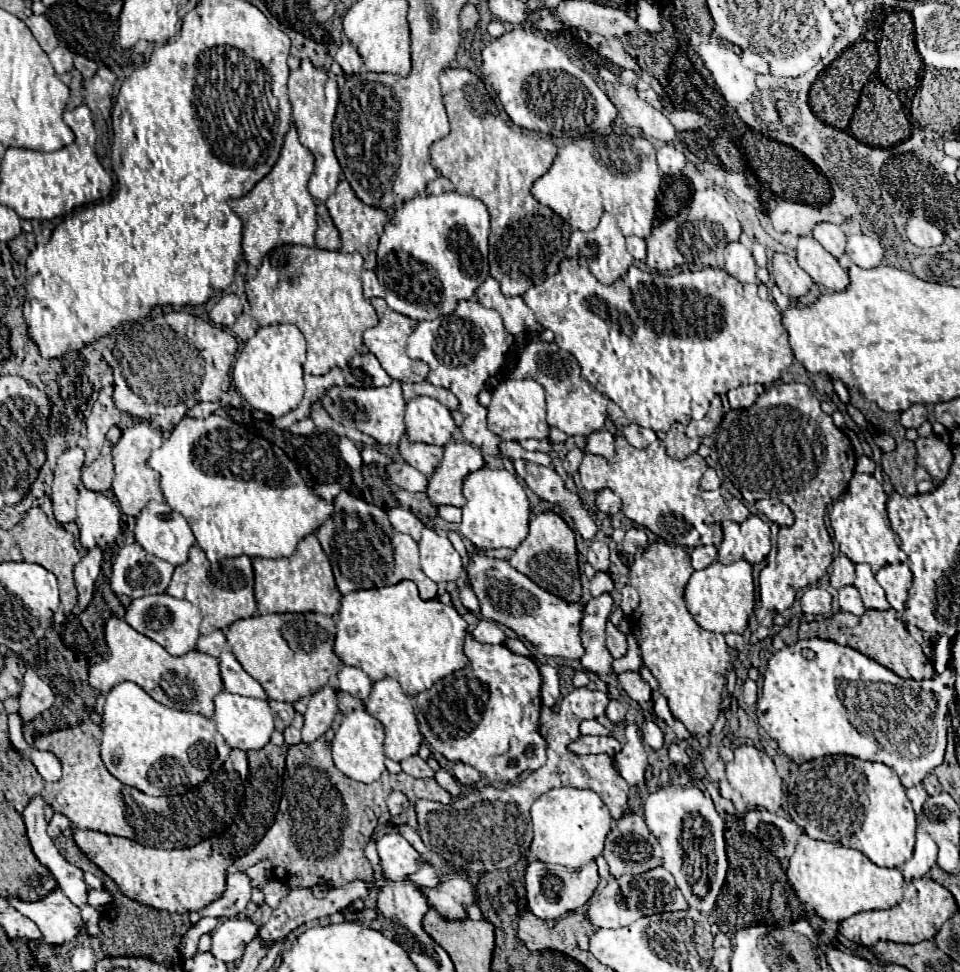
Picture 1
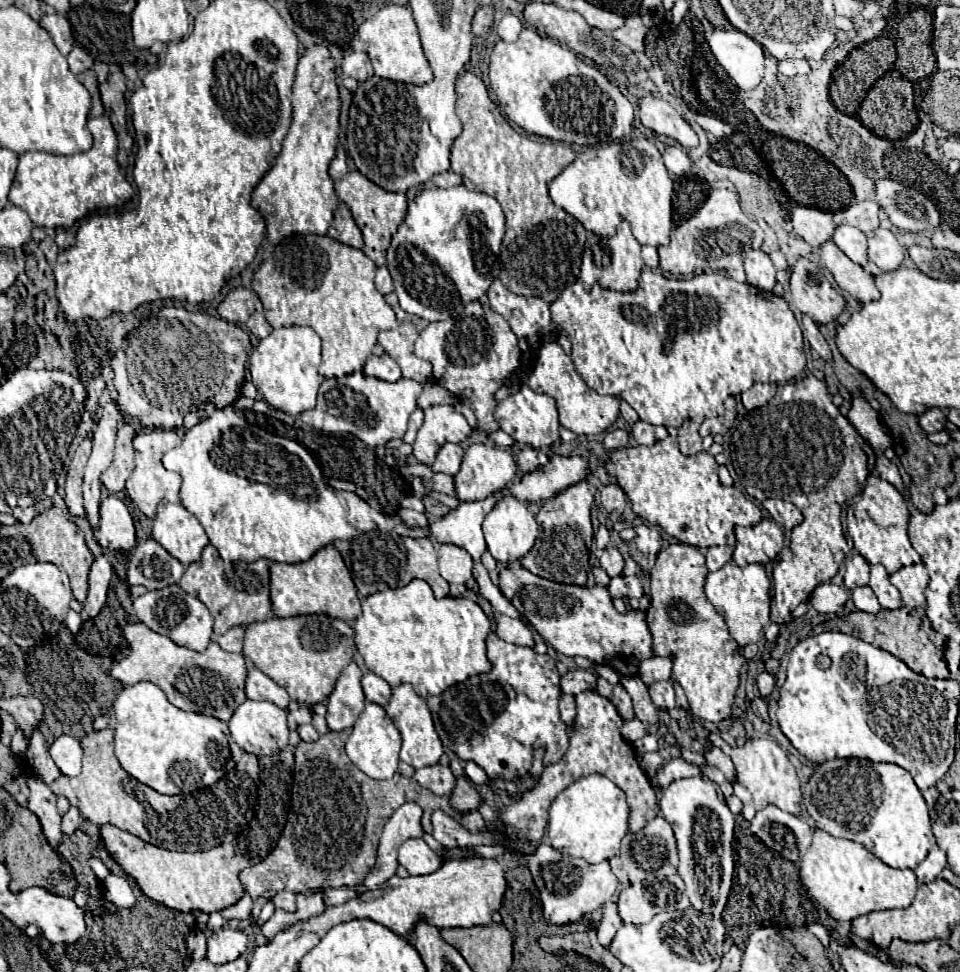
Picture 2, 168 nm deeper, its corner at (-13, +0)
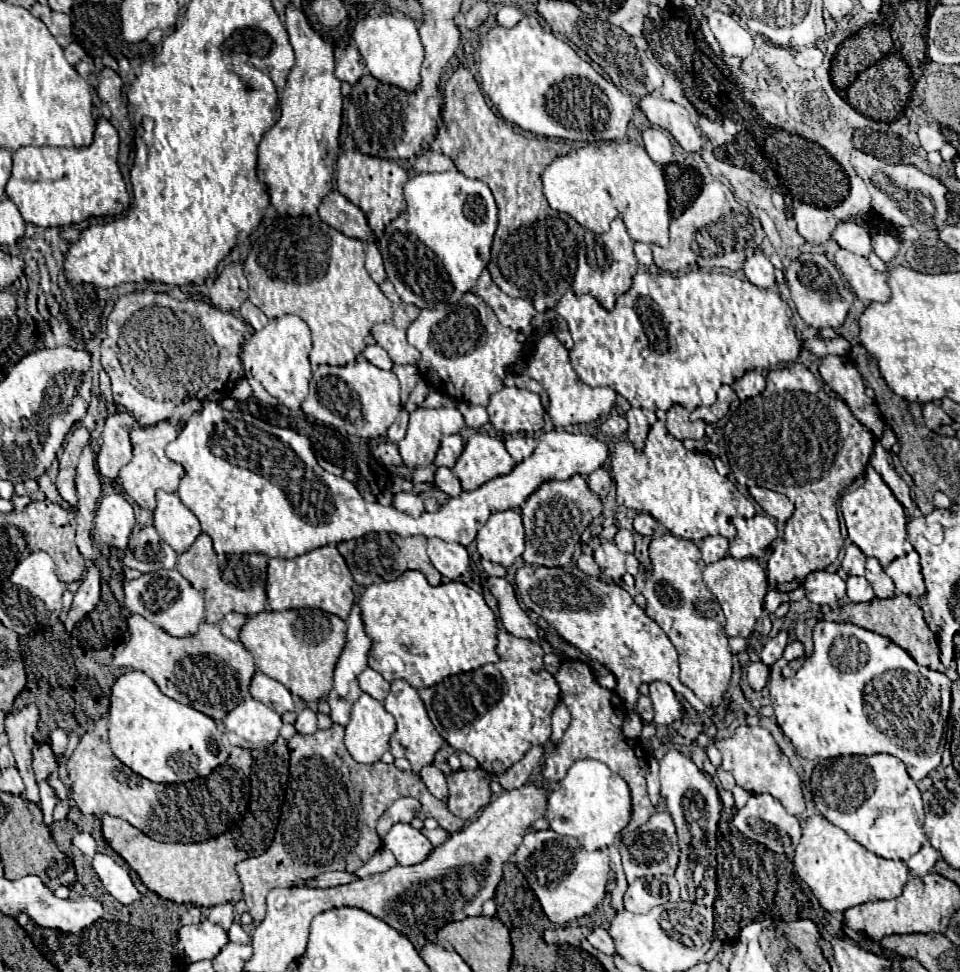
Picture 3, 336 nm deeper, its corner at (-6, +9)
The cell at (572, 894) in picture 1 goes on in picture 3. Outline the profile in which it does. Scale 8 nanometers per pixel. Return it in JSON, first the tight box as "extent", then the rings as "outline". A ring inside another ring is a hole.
{"extent":[514,829,610,923],"outline":[[[552,829],[528,833],[514,853],[514,861],[528,885],[536,893],[546,917],[556,923],[568,923],[594,911],[602,901],[610,875],[606,851],[586,851],[574,837],[562,837]]]}

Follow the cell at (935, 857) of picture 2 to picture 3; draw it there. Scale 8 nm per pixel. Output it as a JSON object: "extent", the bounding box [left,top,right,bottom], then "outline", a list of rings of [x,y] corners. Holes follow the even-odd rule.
{"extent":[908,839,940,877],"outline":[[[926,839],[926,841],[922,843],[922,849],[920,849],[916,855],[912,855],[910,861],[908,861],[910,875],[914,875],[914,877],[924,877],[926,873],[932,871],[934,863],[936,863],[938,859],[940,859],[940,853],[938,853],[938,851],[930,845],[930,841]]]}

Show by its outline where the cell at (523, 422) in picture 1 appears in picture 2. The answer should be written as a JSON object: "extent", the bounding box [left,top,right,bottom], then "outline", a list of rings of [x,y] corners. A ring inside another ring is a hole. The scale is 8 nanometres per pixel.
{"extent":[495,385,559,448],"outline":[[[522,385],[517,394],[507,396],[495,408],[495,420],[499,426],[519,444],[527,444],[533,448],[549,448],[559,440],[559,420],[555,400],[547,394],[537,394],[527,385]]]}

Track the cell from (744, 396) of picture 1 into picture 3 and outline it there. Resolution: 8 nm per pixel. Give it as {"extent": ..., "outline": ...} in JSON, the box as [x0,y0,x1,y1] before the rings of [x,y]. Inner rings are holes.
{"extent":[732,371,766,401],"outline":[[[748,371],[744,377],[736,379],[732,387],[734,387],[736,395],[740,397],[740,401],[744,401],[748,397],[756,397],[756,393],[762,393],[764,385],[766,385],[766,379],[760,373]]]}

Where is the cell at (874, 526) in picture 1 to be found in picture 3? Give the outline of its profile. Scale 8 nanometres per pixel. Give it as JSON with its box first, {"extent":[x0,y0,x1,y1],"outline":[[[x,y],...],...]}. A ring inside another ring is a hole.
{"extent":[840,467,913,567],"outline":[[[872,467],[866,469],[864,485],[852,493],[846,493],[840,499],[840,507],[850,541],[858,545],[866,557],[876,557],[882,567],[886,567],[896,557],[907,554],[908,550],[913,550],[907,539],[907,516],[904,507]]]}

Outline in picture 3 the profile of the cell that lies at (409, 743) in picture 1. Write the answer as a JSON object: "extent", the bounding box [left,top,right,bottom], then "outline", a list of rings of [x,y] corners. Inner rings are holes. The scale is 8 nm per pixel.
{"extent":[384,679,444,775],"outline":[[[396,679],[392,685],[390,685],[390,693],[384,701],[384,707],[388,713],[394,715],[396,719],[396,733],[392,735],[390,739],[390,753],[394,757],[406,757],[412,765],[412,771],[418,775],[418,771],[424,767],[424,765],[430,765],[434,761],[434,755],[436,751],[444,745],[444,739],[438,735],[438,731],[434,729],[428,713],[426,713],[426,707],[422,703],[422,699],[418,697],[418,691],[408,685],[406,681],[402,679]]]}

